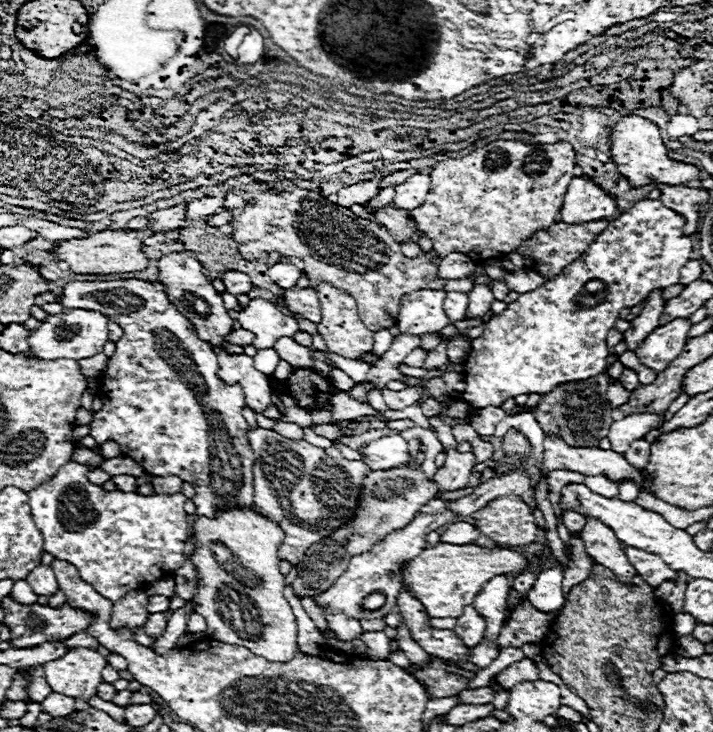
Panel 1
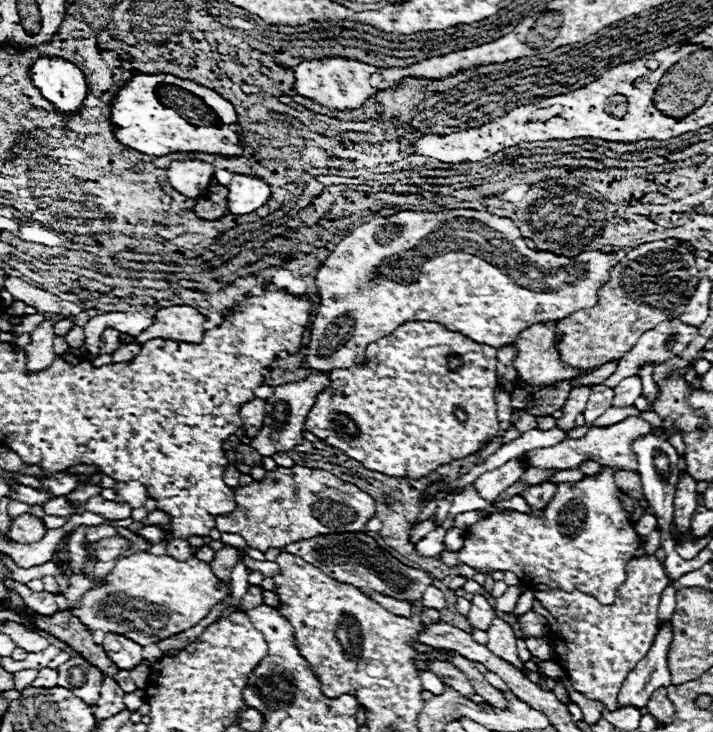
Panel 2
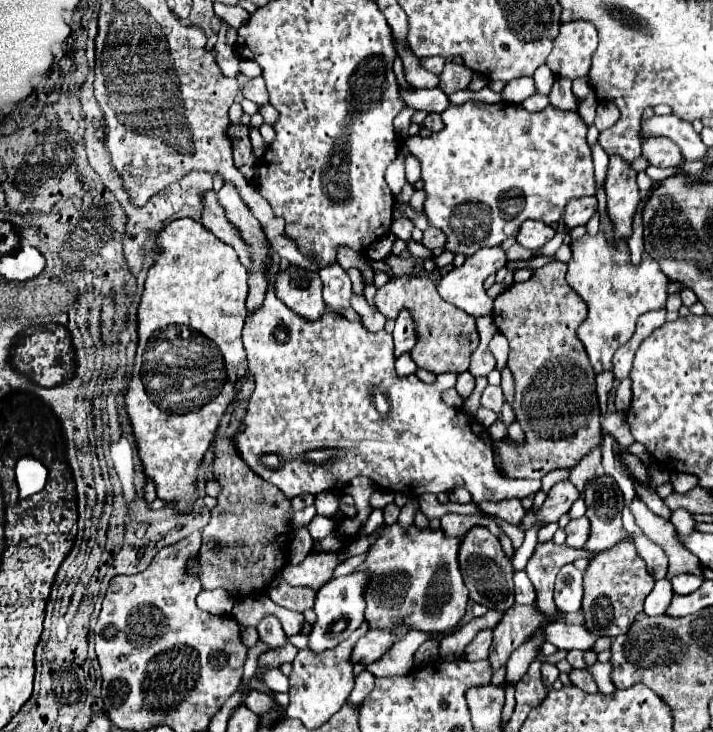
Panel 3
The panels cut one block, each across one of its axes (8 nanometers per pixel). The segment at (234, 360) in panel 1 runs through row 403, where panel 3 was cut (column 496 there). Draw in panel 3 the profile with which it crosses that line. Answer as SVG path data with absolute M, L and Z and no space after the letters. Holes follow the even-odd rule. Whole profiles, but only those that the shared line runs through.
M494 246L494 248L480 248L474 256L468 256L466 262L454 270L450 270L448 274L442 276L440 284L438 284L438 294L458 306L460 310L464 310L466 314L478 318L478 316L490 316L492 314L492 298L488 298L486 290L484 290L484 280L494 274L496 270L504 268L506 266L506 252L500 248L500 246Z

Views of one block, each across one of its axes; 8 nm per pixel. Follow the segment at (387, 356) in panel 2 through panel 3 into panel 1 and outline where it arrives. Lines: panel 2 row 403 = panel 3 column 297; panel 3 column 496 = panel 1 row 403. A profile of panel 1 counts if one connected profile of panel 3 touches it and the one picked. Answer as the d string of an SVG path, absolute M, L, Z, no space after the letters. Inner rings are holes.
M638 200L634 202L634 206L628 210L628 212L622 212L618 218L610 220L608 224L608 230L604 230L604 234L600 234L600 238L596 238L596 242L592 242L592 246L588 246L588 250L576 260L576 262L570 262L558 278L554 278L552 282L544 282L540 288L532 290L532 292L526 292L526 294L520 294L520 298L512 304L508 304L508 308L494 316L486 326L484 326L484 332L482 336L478 336L474 342L472 342L472 348L470 348L470 354L468 358L464 360L466 362L466 392L462 394L462 400L468 402L472 408L488 408L488 406L500 406L506 398L510 396L518 396L518 394L546 394L550 390L554 390L554 386L560 386L564 382L578 382L578 380L586 380L586 378L592 378L592 376L598 376L604 366L606 366L606 356L608 356L608 344L606 344L606 334L608 330L614 326L614 322L620 318L620 310L622 308L628 308L628 306L636 306L648 292L652 292L654 288L666 288L666 286L672 286L672 284L678 284L680 280L680 270L684 268L684 264L690 260L690 252L692 252L692 244L694 244L694 238L684 234L684 216L662 206L662 202L658 200Z

